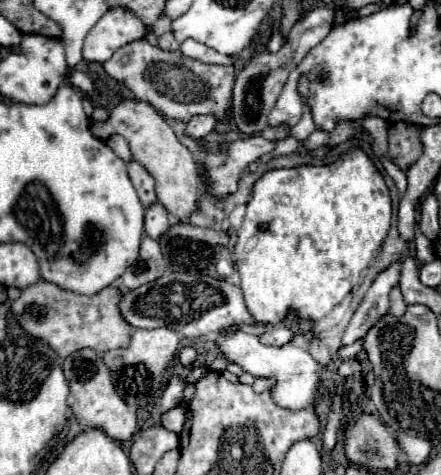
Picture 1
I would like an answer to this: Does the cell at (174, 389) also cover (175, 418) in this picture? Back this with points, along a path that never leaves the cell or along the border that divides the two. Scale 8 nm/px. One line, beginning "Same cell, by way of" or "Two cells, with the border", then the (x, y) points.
Two cells, with the border (160, 412), (172, 409), (173, 406), (182, 403)

